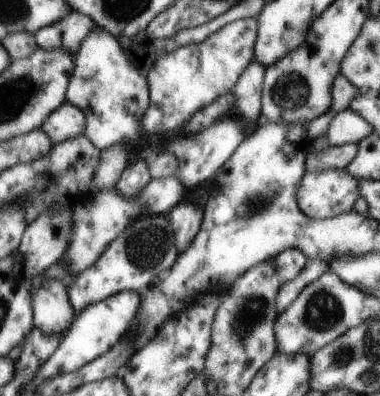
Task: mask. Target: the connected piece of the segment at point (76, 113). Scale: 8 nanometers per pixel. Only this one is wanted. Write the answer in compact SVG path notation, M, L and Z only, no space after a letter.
M68 100L48 118L42 127L54 144L84 135L87 127L87 116L80 107L74 106Z

